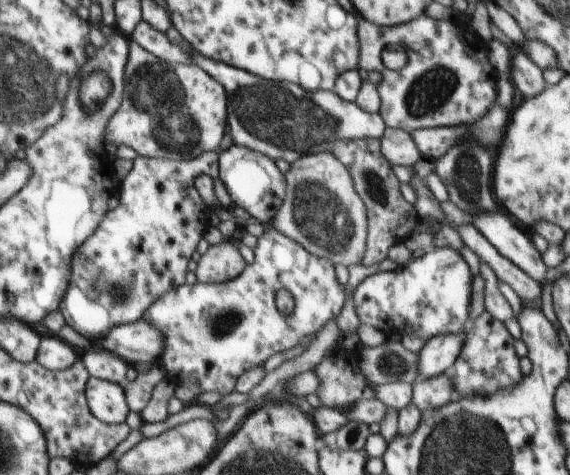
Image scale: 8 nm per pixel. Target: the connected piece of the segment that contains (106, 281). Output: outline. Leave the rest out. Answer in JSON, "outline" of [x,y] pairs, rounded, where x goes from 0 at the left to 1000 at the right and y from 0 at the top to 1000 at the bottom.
{"outline":[[[377,318],[356,322],[332,337],[293,337],[293,333],[239,331],[233,354],[212,381],[209,434],[189,442],[158,501],[153,501],[125,547],[125,589],[111,623],[104,657],[114,682],[125,686],[156,718],[181,712],[195,691],[237,680],[256,661],[265,644],[289,615],[326,598],[332,549],[337,547],[349,507],[370,476],[372,438],[356,425],[340,383],[353,366],[372,377],[384,375],[382,324]]]}

